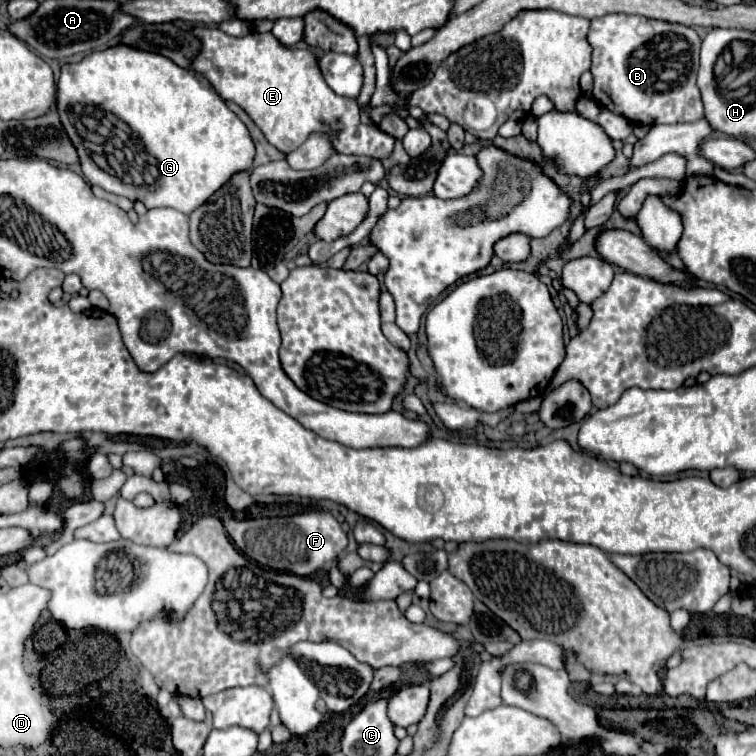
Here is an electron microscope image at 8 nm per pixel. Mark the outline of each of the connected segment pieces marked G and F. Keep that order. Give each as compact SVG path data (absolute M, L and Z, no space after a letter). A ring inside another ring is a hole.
M125 45L109 47L85 57L81 63L65 65L57 85L57 113L77 149L85 179L109 193L141 201L147 209L173 207L189 215L221 189L233 173L249 171L255 157L247 127L213 89L167 57ZM119 119L131 127L137 137L135 143L125 143L125 127L119 127Z
M321 511L291 515L291 517L269 517L269 519L229 519L225 521L225 529L237 549L241 549L245 555L255 559L257 563L277 569L277 571L289 571L295 575L311 575L317 569L325 567L337 555L341 555L347 547L347 535L343 533L339 521Z

